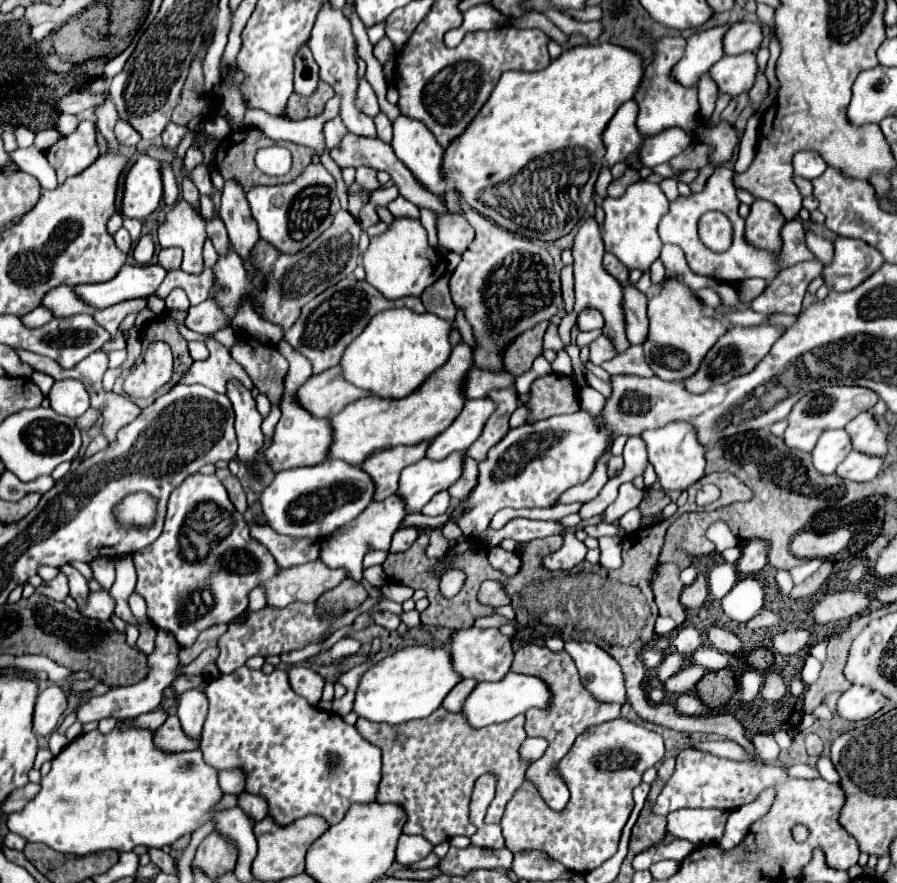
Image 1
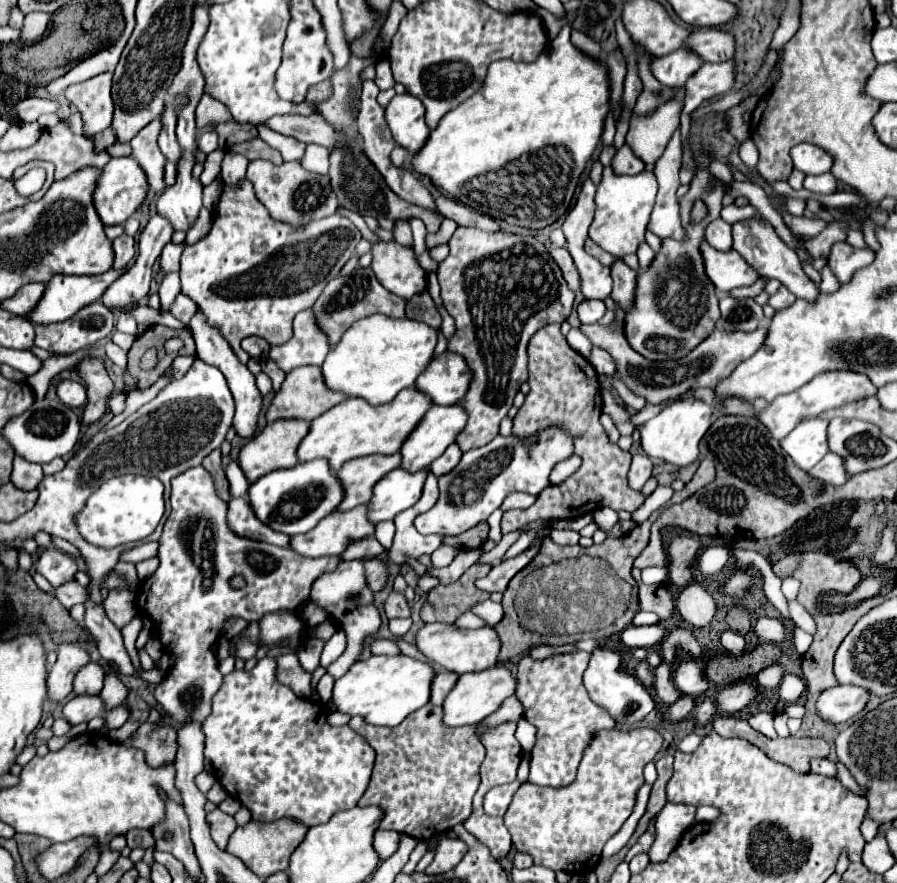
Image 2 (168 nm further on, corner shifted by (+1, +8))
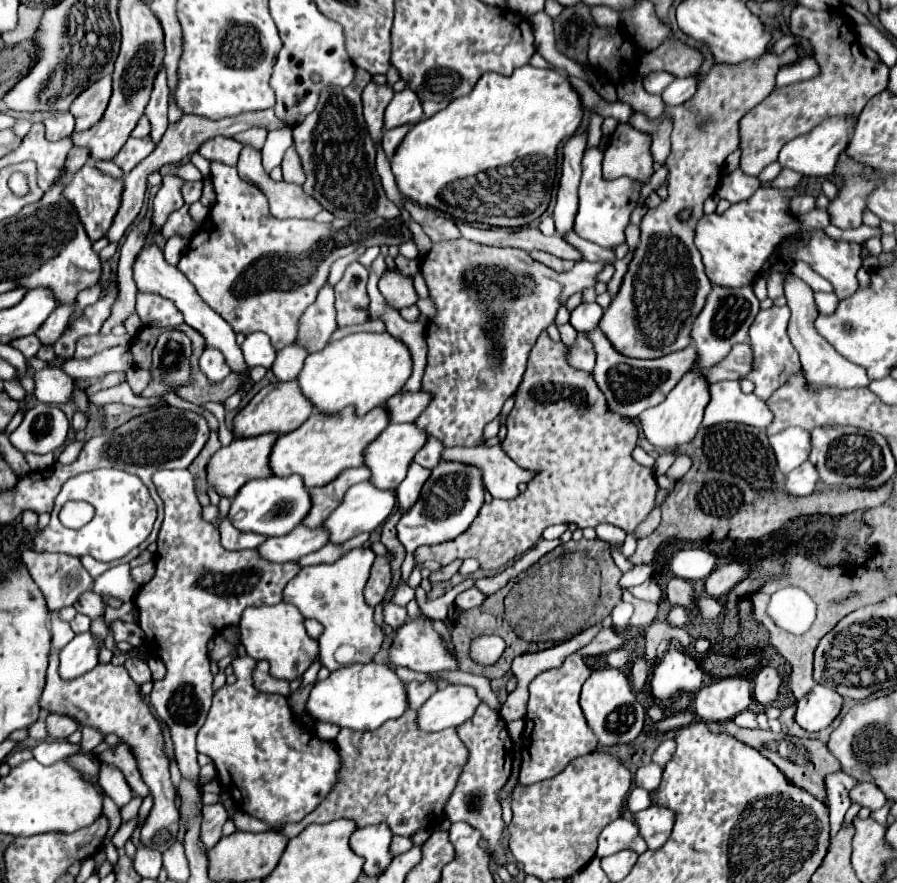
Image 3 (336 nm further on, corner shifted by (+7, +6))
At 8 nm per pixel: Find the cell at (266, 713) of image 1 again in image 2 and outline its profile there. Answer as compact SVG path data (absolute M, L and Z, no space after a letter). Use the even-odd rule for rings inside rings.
M266 656L250 672L234 670L224 676L220 690L214 694L212 712L204 720L206 748L204 756L212 762L218 782L228 790L230 796L242 800L252 812L252 820L270 822L284 816L294 816L304 824L318 826L330 820L338 810L354 808L374 766L374 750L358 736L348 724L330 726L328 714L320 702L312 698L300 698L276 678L276 660Z

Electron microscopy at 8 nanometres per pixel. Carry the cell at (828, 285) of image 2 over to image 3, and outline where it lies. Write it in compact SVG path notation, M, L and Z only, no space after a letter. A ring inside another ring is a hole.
M818 292L818 294L814 294L814 300L816 300L816 308L820 314L834 314L834 310L838 306L838 298L834 294Z

